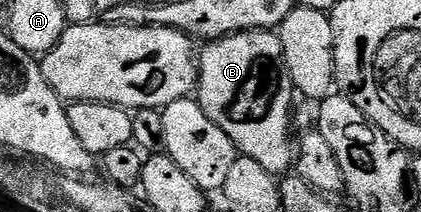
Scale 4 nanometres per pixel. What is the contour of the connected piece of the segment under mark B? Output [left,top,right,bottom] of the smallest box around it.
[197,31,297,178]

